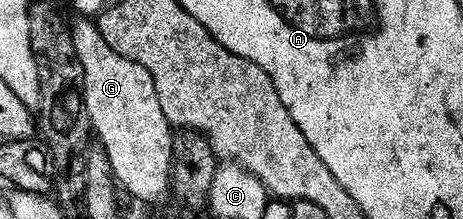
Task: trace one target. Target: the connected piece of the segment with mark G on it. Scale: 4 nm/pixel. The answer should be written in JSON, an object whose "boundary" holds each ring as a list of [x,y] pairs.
{"boundary":[[[79,17],[75,21],[71,30],[83,67],[85,111],[94,136],[107,153],[120,188],[139,201],[157,201],[168,195],[172,186],[175,131],[163,114],[154,78],[143,65],[120,57],[111,49],[90,18]]]}

